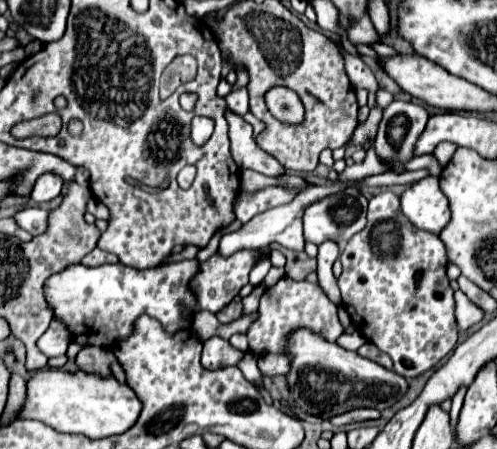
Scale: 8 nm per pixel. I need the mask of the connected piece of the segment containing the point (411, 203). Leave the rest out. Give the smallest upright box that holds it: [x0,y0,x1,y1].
[400,177,450,233]

